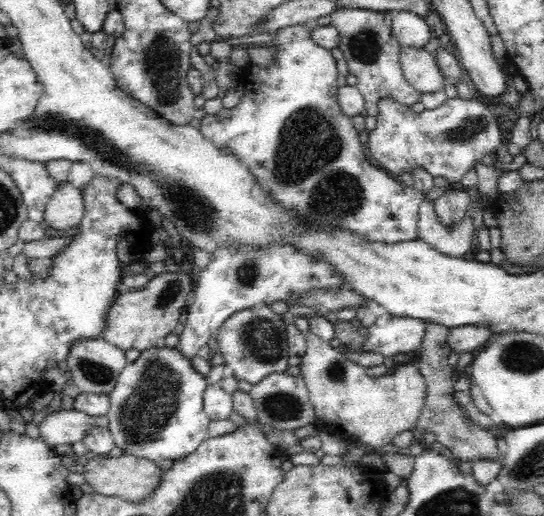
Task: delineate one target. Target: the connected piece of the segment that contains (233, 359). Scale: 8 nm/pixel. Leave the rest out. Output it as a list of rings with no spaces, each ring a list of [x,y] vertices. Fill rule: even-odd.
[[[268,305],[248,308],[232,314],[216,334],[223,364],[238,380],[250,384],[260,382],[270,373],[281,373],[289,367],[287,324]]]

